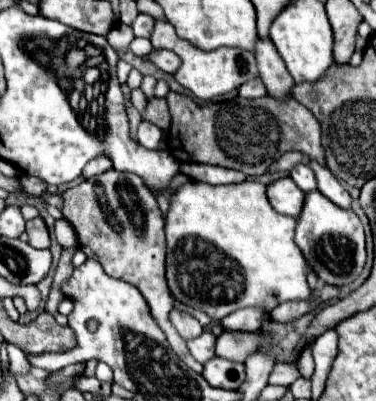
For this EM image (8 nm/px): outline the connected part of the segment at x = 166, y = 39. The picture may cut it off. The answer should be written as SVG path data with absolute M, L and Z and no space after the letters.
M156 22L154 32L150 36L152 46L154 48L168 48L174 50L180 58L182 58L182 66L180 70L174 74L174 78L188 90L192 90L192 94L200 100L212 100L216 96L228 94L238 90L240 84L244 84L248 78L256 78L258 76L258 66L256 66L256 58L252 52L248 50L240 50L240 48L216 48L210 52L204 52L196 46L192 46L186 40L180 40L174 32L174 26L170 26L168 22Z

